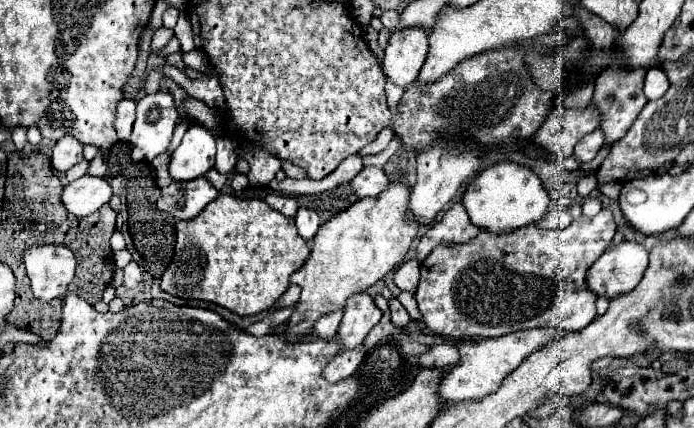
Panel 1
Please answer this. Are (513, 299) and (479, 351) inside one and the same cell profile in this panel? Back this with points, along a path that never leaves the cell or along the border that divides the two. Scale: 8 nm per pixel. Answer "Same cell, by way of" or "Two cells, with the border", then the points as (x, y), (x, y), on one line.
Two cells, with the border (479, 338), (496, 338), (505, 336), (505, 334), (520, 332), (521, 330), (548, 327), (564, 330), (564, 333)

